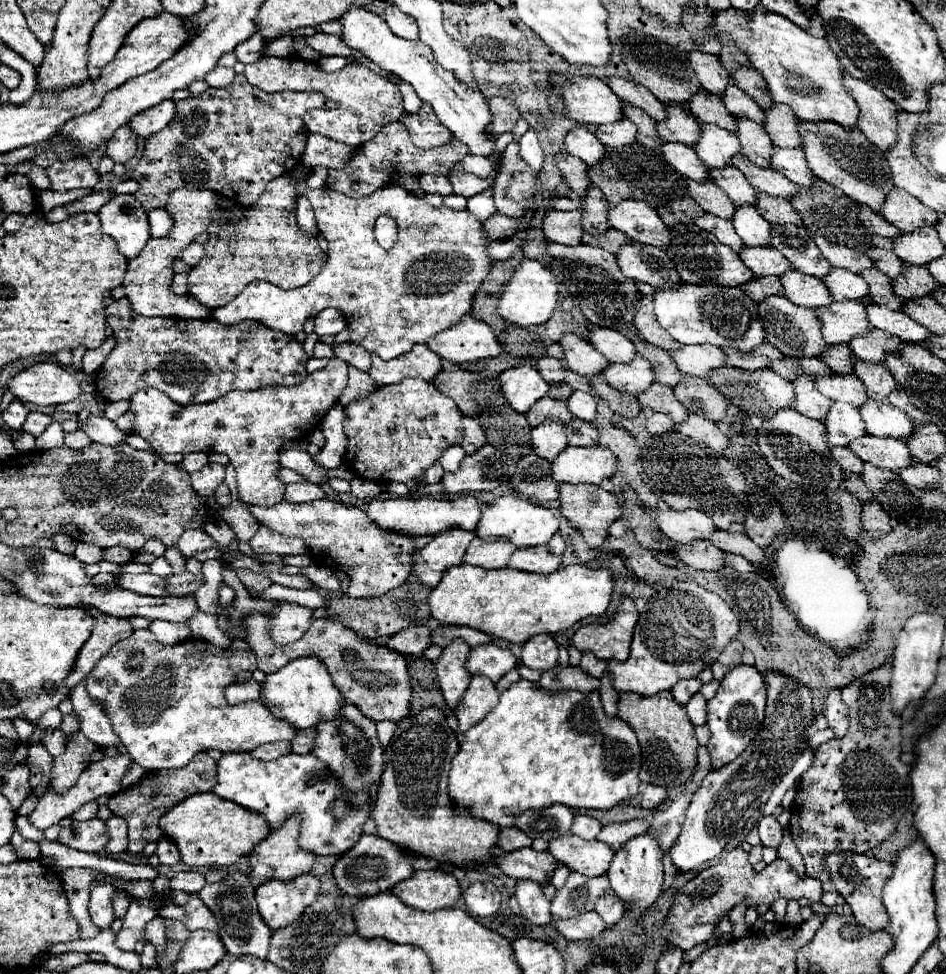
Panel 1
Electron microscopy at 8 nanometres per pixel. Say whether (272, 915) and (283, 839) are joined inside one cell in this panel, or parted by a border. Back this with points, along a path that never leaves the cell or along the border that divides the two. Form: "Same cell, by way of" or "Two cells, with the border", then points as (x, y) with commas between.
Two cells, with the border (256, 890), (263, 886), (263, 883), (271, 882), (271, 879), (276, 879), (278, 882), (290, 882), (291, 879), (299, 878), (299, 875), (310, 873)

